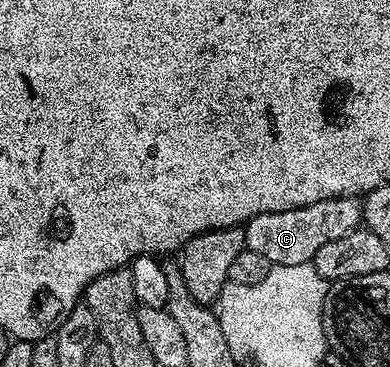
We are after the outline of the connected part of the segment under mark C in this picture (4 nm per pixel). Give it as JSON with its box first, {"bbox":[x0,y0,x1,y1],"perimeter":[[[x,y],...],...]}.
{"bbox":[244,198,362,266],"perimeter":[[[329,198],[316,204],[292,208],[288,212],[264,212],[264,216],[256,216],[244,226],[246,249],[267,258],[271,266],[313,263],[316,252],[320,252],[324,244],[330,243],[331,240],[340,240],[340,236],[348,236],[348,232],[359,229],[362,225],[362,202],[358,198]]]}

